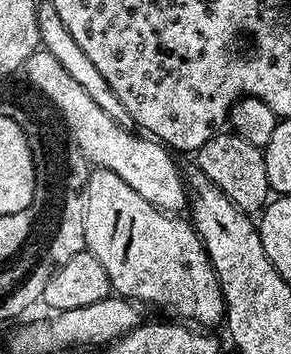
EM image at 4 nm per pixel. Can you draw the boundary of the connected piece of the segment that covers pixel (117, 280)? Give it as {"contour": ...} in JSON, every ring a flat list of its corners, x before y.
{"contour":[[94,168,83,187,84,193,85,248,95,255,95,259,99,259,99,263,103,263,109,288,116,296,128,297,130,301,142,306,154,305,165,312,162,314,197,327,220,326,224,322,225,300,219,279,211,267,211,259,203,243,184,216,165,213,147,203,147,199,143,199,143,195,136,191,131,191,131,187,127,187,127,183,123,183,123,179,115,175,115,171]]}

